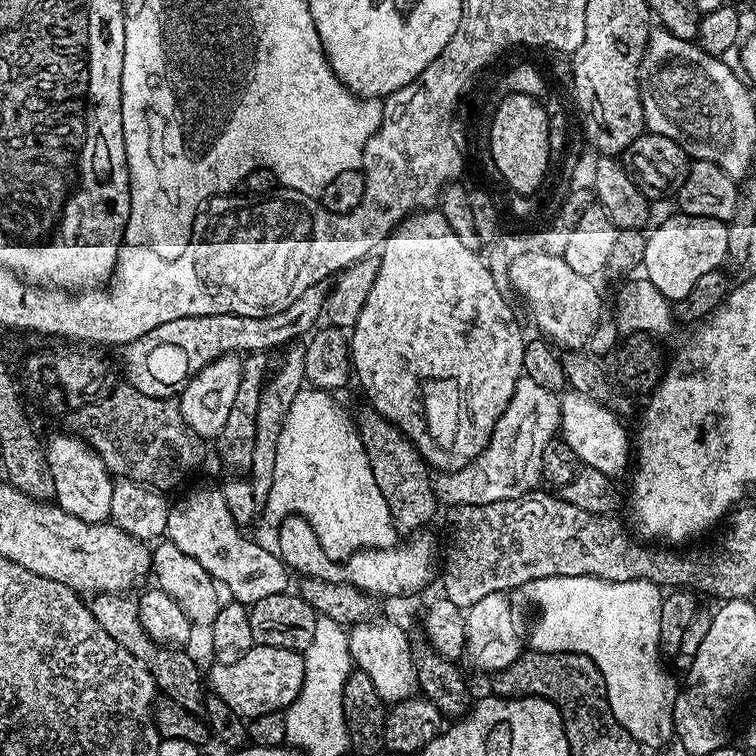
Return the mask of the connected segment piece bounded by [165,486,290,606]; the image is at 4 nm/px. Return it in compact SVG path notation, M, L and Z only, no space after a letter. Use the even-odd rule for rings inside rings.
M219 487L200 488L186 499L175 502L168 509L165 537L180 551L201 563L213 578L233 595L237 603L245 606L257 604L273 594L289 589L289 569L279 555L258 543L245 538L226 505Z

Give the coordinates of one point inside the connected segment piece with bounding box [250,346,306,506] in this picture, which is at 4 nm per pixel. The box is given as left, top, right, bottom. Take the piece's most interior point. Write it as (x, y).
(280, 388)

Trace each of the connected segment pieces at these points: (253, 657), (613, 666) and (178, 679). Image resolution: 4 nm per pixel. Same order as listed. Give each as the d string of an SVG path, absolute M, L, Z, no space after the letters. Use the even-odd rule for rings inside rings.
M256 644L246 650L241 656L229 659L228 664L216 664L207 669L206 680L212 683L211 691L234 714L243 716L250 721L255 716L270 714L271 712L284 712L296 701L302 690L304 681L304 658L294 650L286 650L278 646Z
M555 576L554 578L538 578L534 582L524 585L522 595L532 604L540 607L540 617L536 620L536 625L532 628L531 651L534 652L579 652L582 656L589 656L594 663L600 666L600 673L604 675L606 690L608 691L608 701L610 710L614 718L618 718L620 725L631 734L645 749L660 748L669 739L673 739L676 727L674 726L674 706L676 705L676 693L678 691L677 681L672 681L670 673L664 669L664 664L660 661L662 649L659 642L659 623L662 615L662 595L661 585L649 580L631 580L630 582L614 582L613 580L603 580L597 576Z
M102 592L93 595L90 600L90 607L98 626L118 642L134 658L138 658L150 670L157 689L163 695L169 696L174 702L186 706L186 710L199 713L206 703L206 692L200 689L202 684L202 668L196 665L196 660L190 653L184 652L183 647L169 646L154 642L150 634L146 634L141 619L138 618L138 599L128 594L119 592Z

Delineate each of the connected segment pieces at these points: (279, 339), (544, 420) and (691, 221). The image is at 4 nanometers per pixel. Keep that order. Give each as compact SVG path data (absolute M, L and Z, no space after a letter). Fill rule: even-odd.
M327 283L309 286L295 302L290 302L290 306L286 306L286 310L278 310L278 314L266 314L262 318L246 318L238 314L206 314L190 318L174 318L174 322L166 322L158 326L158 330L150 330L150 334L142 334L142 338L134 338L134 342L119 349L120 360L124 363L123 379L124 376L128 379L125 380L127 387L138 390L138 394L150 394L150 398L170 400L179 397L188 383L206 366L210 366L210 362L218 358L233 354L268 354L271 353L271 348L283 349L299 341L296 340L299 336L307 337L325 315L329 289Z
M521 376L514 394L502 410L502 418L494 426L488 444L462 470L440 472L435 477L436 499L441 505L489 504L518 498L533 491L541 483L542 450L557 435L560 427L560 401L557 393L542 390L542 386L530 382L528 376Z
M675 215L647 233L642 265L643 275L654 286L658 286L669 302L686 298L686 294L694 290L694 282L698 282L702 274L717 271L728 255L728 225L725 221L711 220L705 216Z

